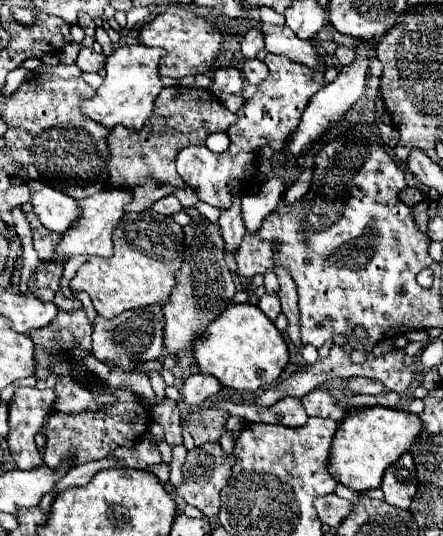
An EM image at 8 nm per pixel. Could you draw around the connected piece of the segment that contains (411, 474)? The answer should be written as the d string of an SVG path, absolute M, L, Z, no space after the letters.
M403 453L393 465L387 467L381 489L389 505L395 505L399 509L409 509L413 495L417 491L417 477L411 453Z

